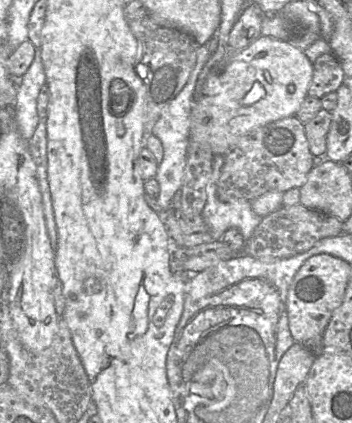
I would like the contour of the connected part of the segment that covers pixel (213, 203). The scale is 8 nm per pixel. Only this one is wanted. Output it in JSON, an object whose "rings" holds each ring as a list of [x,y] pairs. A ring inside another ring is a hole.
{"rings":[[[214,155],[212,174],[206,186],[207,200],[202,217],[213,241],[222,240],[229,228],[236,228],[247,241],[261,221],[251,207],[251,202],[239,199],[231,203],[222,202],[218,197],[218,184],[224,166],[224,156]]]}

